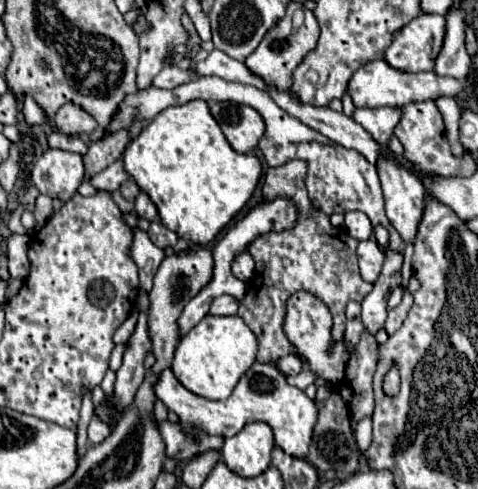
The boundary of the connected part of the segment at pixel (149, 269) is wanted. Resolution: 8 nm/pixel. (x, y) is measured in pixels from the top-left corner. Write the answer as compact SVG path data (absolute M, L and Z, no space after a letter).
M124 213L124 223L132 229L132 245L130 245L130 257L132 261L138 265L138 273L140 273L140 287L150 291L152 289L152 279L162 263L162 259L166 257L164 251L160 247L156 247L146 231L142 231L138 227L138 217L134 213Z

